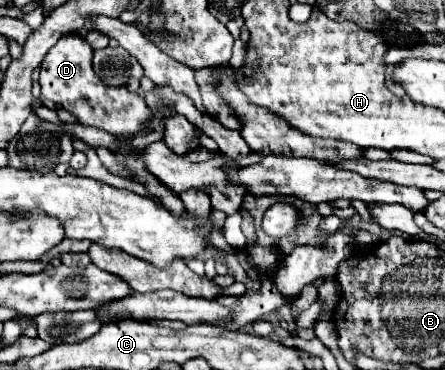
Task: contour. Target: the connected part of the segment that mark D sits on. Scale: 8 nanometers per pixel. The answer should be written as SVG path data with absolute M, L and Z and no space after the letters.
M64 35L58 43L46 53L40 67L40 85L42 95L52 103L62 103L66 111L70 111L82 125L100 127L112 135L118 133L134 133L142 127L144 121L150 119L150 109L144 103L144 97L138 93L130 93L126 85L108 87L92 67L94 49L86 39L76 35Z

